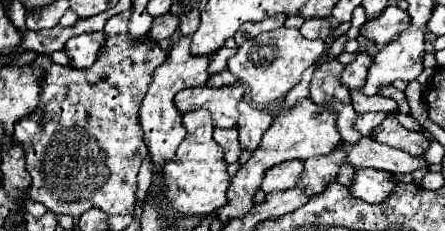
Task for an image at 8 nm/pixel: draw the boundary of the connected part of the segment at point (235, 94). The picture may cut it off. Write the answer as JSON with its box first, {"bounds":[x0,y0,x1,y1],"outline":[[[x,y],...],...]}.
{"bounds":[175,85,245,129],"outline":[[[233,85],[233,87],[193,87],[179,91],[175,95],[175,105],[181,113],[195,111],[195,109],[209,109],[213,115],[215,127],[229,129],[237,127],[239,111],[237,105],[243,99],[245,87],[243,85]]]}

